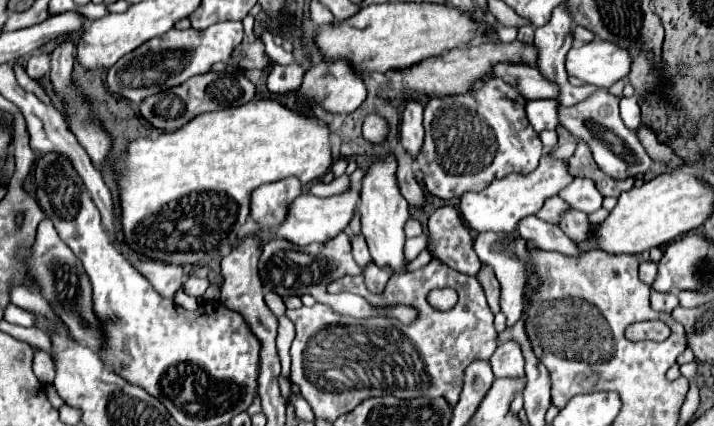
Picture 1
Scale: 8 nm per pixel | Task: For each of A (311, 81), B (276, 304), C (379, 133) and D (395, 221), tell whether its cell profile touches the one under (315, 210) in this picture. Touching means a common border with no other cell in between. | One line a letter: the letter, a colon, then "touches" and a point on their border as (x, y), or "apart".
A: apart
B: apart
C: apart
D: touches (359, 198)

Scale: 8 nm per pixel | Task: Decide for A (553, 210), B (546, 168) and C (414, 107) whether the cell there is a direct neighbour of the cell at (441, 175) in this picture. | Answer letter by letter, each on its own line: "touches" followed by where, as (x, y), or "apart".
A: apart
B: touches (505, 176)
C: touches (423, 132)

